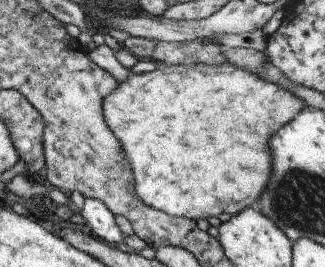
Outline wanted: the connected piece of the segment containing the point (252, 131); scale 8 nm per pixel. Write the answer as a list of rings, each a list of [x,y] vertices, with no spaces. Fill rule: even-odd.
[[[226,62],[219,65],[163,65],[152,72],[134,74],[129,70],[124,82],[117,83],[117,87],[101,100],[101,113],[107,129],[117,140],[118,146],[126,159],[130,176],[132,177],[132,194],[147,207],[156,209],[171,217],[184,217],[197,221],[218,217],[221,213],[235,215],[244,207],[254,204],[261,195],[261,190],[267,182],[269,158],[267,158],[266,143],[268,137],[274,134],[284,123],[295,117],[305,107],[292,93],[286,92],[275,84],[260,80],[253,72],[237,69]]]

